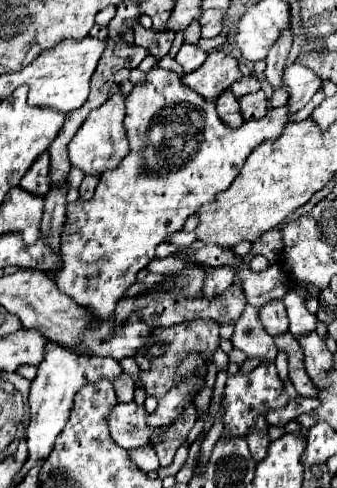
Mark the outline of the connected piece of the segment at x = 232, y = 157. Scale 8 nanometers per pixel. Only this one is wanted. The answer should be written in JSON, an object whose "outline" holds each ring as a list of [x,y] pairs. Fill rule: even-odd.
{"outline":[[[159,65],[151,67],[145,73],[145,81],[133,87],[125,99],[125,107],[127,115],[123,127],[131,149],[129,155],[119,167],[99,177],[93,199],[87,203],[79,203],[77,199],[67,205],[67,221],[61,233],[63,269],[55,283],[59,291],[85,307],[97,321],[111,319],[117,301],[125,295],[127,287],[135,283],[135,275],[155,257],[155,247],[171,233],[179,231],[185,219],[201,205],[211,203],[215,193],[225,191],[243,167],[247,155],[259,143],[277,139],[289,123],[287,107],[271,107],[271,113],[263,119],[247,121],[241,129],[219,129],[217,113],[203,113],[203,97],[181,85],[177,73],[161,69]],[[177,97],[185,97],[187,107],[201,107],[201,119],[205,123],[199,133],[199,151],[195,151],[195,155],[179,155],[179,167],[175,167],[171,175],[153,175],[143,159],[147,147],[145,131],[165,107],[181,103]]]}

